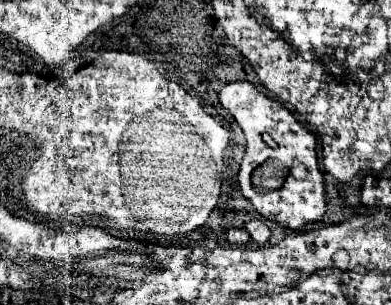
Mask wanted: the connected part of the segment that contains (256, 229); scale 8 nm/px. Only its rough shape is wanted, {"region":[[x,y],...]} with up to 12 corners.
{"region":[[261,219],[249,221],[245,229],[255,243],[271,237],[267,223]]}

